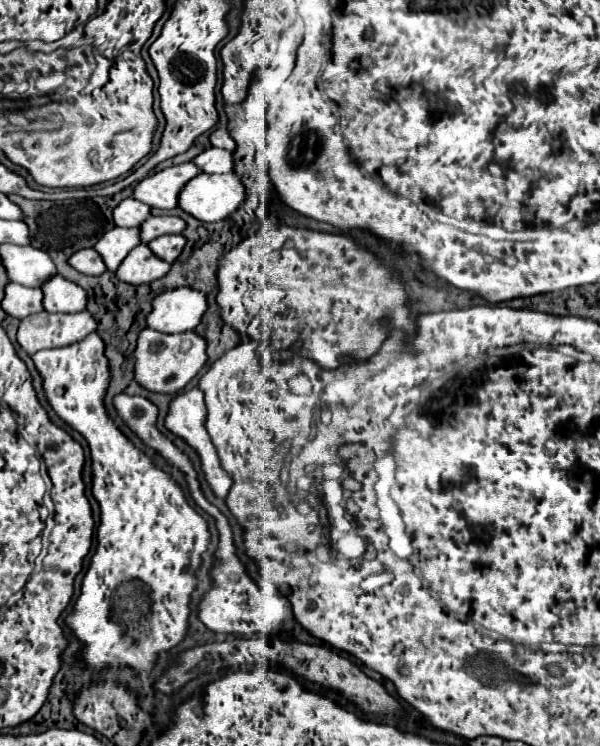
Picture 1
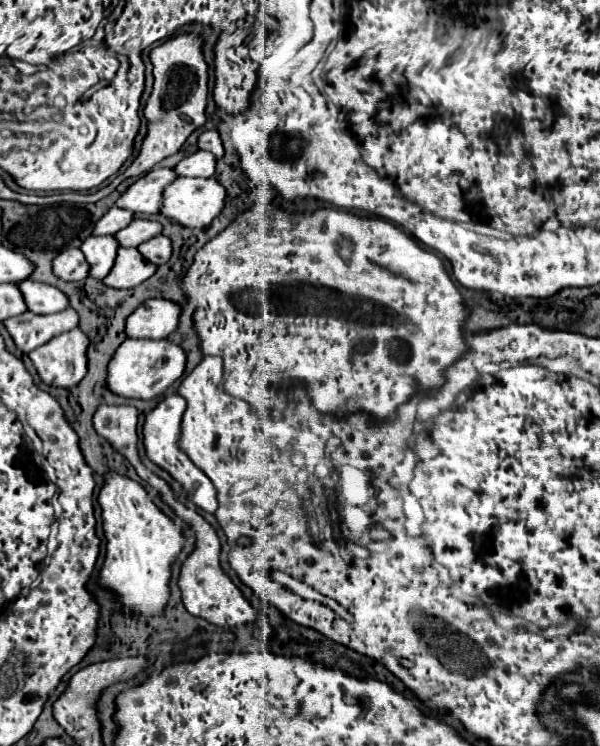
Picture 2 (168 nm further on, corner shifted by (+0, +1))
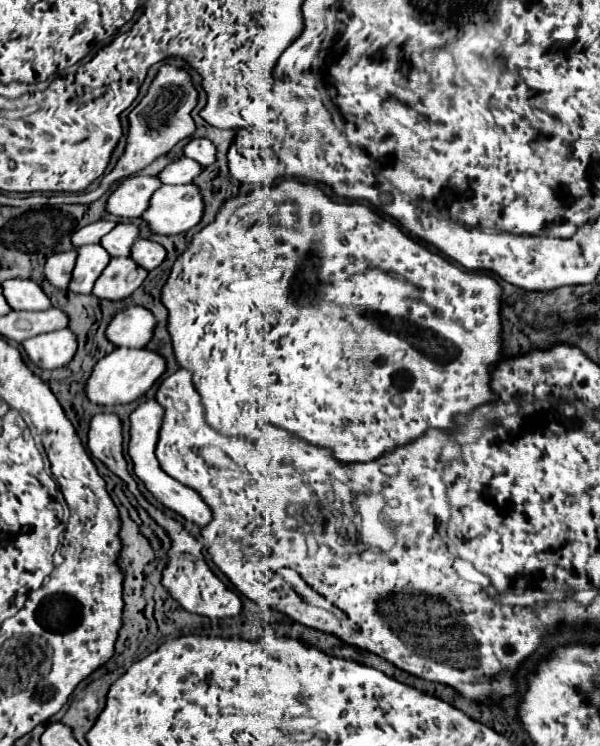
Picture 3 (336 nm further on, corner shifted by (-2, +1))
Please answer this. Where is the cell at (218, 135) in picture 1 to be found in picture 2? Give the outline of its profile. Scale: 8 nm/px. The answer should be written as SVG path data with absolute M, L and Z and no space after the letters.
M203 131L199 135L199 149L211 151L217 159L221 159L225 155L225 149L223 149L223 143L221 143L221 137L217 131Z

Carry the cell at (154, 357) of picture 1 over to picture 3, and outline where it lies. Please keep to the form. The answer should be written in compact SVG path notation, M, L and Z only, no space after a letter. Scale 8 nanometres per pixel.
M115 349L107 357L99 359L91 371L91 377L85 381L85 397L97 405L123 405L139 399L145 391L163 375L165 361L153 351L147 349Z

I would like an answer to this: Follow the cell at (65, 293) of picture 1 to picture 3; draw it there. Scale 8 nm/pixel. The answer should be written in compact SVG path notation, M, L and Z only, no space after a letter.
M7 279L1 283L3 297L11 309L25 311L45 311L51 307L49 297L41 291L41 287L29 279Z

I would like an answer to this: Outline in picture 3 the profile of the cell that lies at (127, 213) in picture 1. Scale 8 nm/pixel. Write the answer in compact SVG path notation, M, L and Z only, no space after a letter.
M95 221L95 223L89 223L87 227L83 227L83 229L79 229L79 231L73 233L73 237L71 237L73 249L79 249L79 247L91 245L91 243L99 243L101 237L105 233L109 233L113 227L115 227L115 223L111 223L111 221Z

